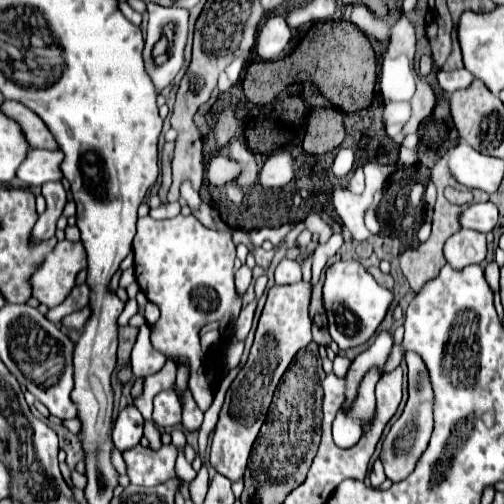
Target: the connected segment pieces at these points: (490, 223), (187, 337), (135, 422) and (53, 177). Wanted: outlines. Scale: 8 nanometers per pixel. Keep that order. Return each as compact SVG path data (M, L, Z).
M490 201L472 203L460 213L460 227L488 233L498 223L498 209Z
M176 215L172 219L156 221L152 217L138 219L138 233L134 237L134 269L140 289L146 293L148 301L158 305L160 319L154 323L154 329L150 333L152 345L164 353L164 355L184 355L192 365L190 371L190 389L194 395L194 401L200 405L202 411L206 411L212 405L212 391L208 389L206 377L204 377L204 361L199 361L199 333L200 329L210 321L220 321L220 333L224 335L226 345L232 337L232 327L236 321L236 313L240 313L242 303L234 289L234 259L236 259L236 247L232 243L230 231L216 231L204 227L196 217L184 217Z
M128 405L126 409L122 409L118 413L116 423L114 423L114 431L112 431L112 441L120 453L124 453L140 443L142 423L144 423L144 419L134 405Z
M30 149L22 161L22 165L16 171L16 177L26 183L28 187L38 187L44 185L46 181L60 181L60 161L64 155L48 149Z

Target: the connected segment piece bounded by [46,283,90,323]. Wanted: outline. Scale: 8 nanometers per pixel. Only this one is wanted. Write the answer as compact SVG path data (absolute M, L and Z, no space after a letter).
M84 283L84 285L76 285L76 287L72 289L70 297L68 297L62 305L58 305L56 309L50 309L50 311L46 313L46 317L48 317L52 323L56 323L58 319L70 315L72 311L78 311L78 309L86 307L88 301L90 301L90 287L88 287L86 283Z

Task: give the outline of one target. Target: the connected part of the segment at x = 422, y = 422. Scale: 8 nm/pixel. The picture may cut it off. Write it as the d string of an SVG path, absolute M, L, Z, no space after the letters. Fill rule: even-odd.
M406 353L406 363L408 363L410 397L408 397L408 403L406 403L400 419L390 427L390 431L382 443L382 453L380 453L386 477L392 483L406 479L414 471L414 465L416 465L418 457L424 453L424 449L430 441L430 433L432 433L432 389L430 389L430 381L428 381L428 371L424 369L424 363L420 361L420 357L416 357L416 353Z

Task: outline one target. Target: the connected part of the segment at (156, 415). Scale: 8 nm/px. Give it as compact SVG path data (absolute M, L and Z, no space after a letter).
M174 390L162 391L154 397L152 419L160 429L170 429L180 425L180 403Z

